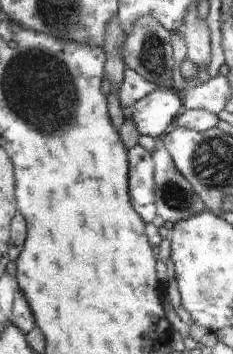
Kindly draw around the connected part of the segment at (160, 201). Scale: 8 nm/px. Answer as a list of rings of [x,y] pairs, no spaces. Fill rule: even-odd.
[[[162,138],[156,141],[156,147],[151,154],[155,172],[155,207],[158,216],[166,222],[178,222],[206,210],[203,200],[193,191],[191,184],[179,173],[172,157],[165,149]]]

